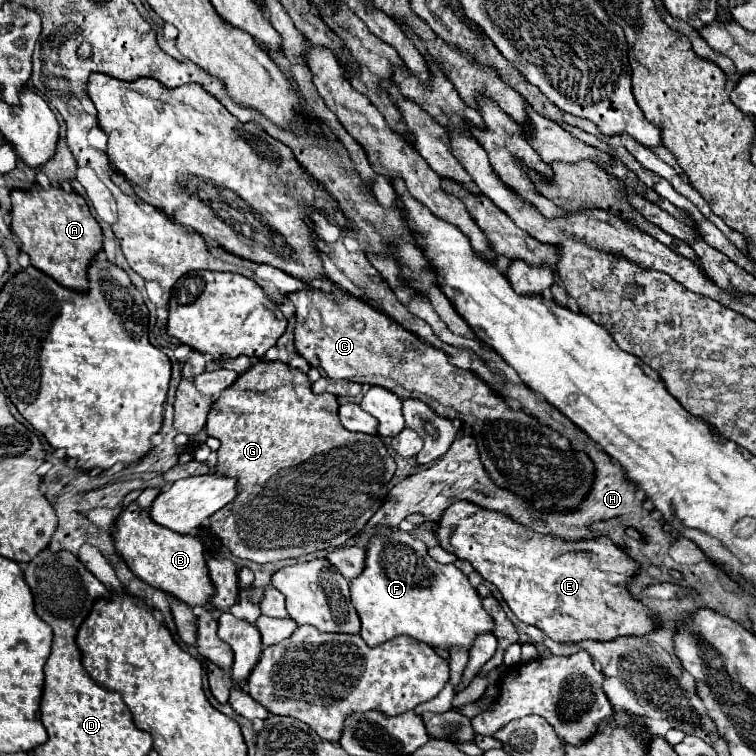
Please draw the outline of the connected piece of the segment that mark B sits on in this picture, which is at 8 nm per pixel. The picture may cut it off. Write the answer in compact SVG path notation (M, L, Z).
M130 504L126 510L122 510L120 518L114 524L112 538L116 542L118 554L140 580L168 592L170 596L186 602L188 606L202 606L208 612L216 612L216 608L210 606L210 598L214 596L214 584L210 582L204 548L198 538L178 534L160 524L154 524L148 512L140 510L138 504Z

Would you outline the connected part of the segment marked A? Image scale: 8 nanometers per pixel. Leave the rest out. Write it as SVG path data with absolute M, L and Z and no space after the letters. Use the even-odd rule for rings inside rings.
M34 186L28 192L12 192L12 232L22 244L22 252L30 256L34 268L52 276L58 284L86 292L88 278L86 270L94 256L102 250L102 230L88 210L88 204L76 192L62 188L44 190Z

